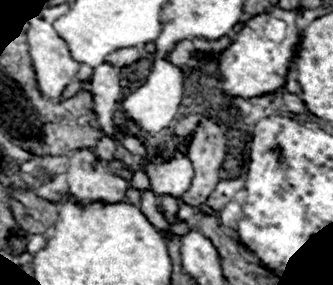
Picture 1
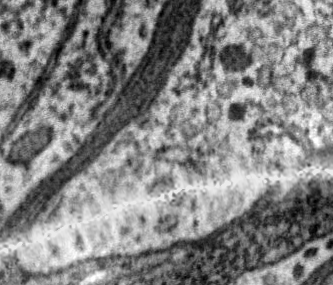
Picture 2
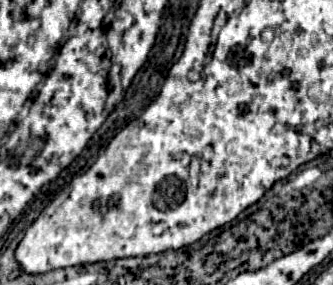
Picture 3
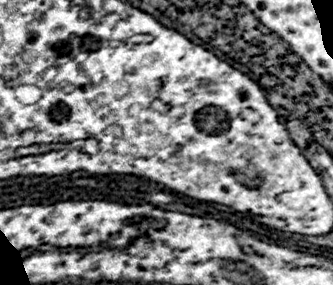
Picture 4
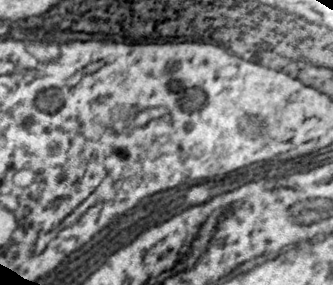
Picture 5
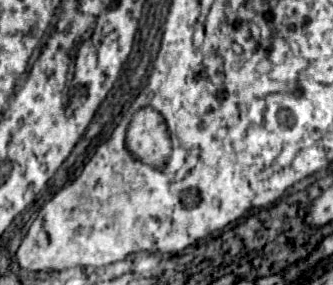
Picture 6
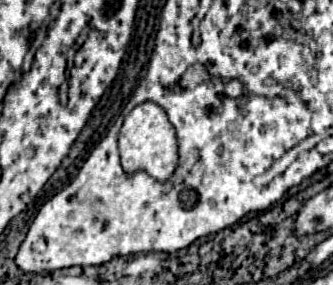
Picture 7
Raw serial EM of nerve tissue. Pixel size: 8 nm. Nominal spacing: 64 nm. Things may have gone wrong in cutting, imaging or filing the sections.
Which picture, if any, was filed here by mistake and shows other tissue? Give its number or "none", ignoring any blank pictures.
1

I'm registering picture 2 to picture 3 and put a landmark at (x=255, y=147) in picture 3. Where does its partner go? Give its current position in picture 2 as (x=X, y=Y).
(x=248, y=150)

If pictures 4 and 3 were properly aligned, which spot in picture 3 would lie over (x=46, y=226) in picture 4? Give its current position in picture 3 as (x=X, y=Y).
(x=139, y=0)

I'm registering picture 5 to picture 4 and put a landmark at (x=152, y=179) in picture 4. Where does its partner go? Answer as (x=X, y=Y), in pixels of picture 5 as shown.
(x=175, y=180)

